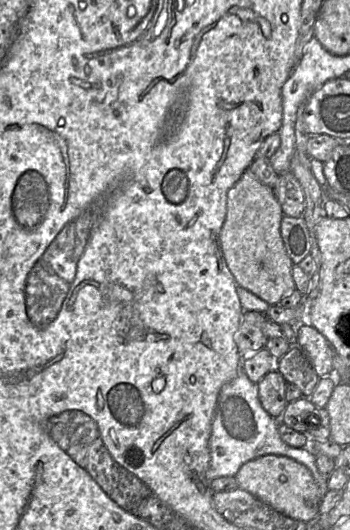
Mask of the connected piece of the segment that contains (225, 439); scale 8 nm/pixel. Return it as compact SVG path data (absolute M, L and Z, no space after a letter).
M243 370L231 381L224 384L219 392L211 423L209 440L210 465L206 478L211 482L223 476L236 477L240 467L258 457L274 454L292 458L304 464L312 473L322 498L328 490L327 478L316 465L316 455L309 447L295 448L286 444L278 431L279 421L271 417L262 407L258 396L258 386Z

